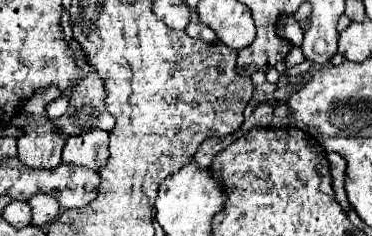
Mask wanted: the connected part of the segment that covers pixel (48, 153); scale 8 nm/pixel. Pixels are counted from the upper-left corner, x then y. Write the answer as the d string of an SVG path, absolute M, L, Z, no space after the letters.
M39 91L31 103L23 107L27 125L23 135L17 137L19 161L33 169L55 169L61 163L61 149L67 143L67 135L53 127L45 105L55 99L59 91Z

